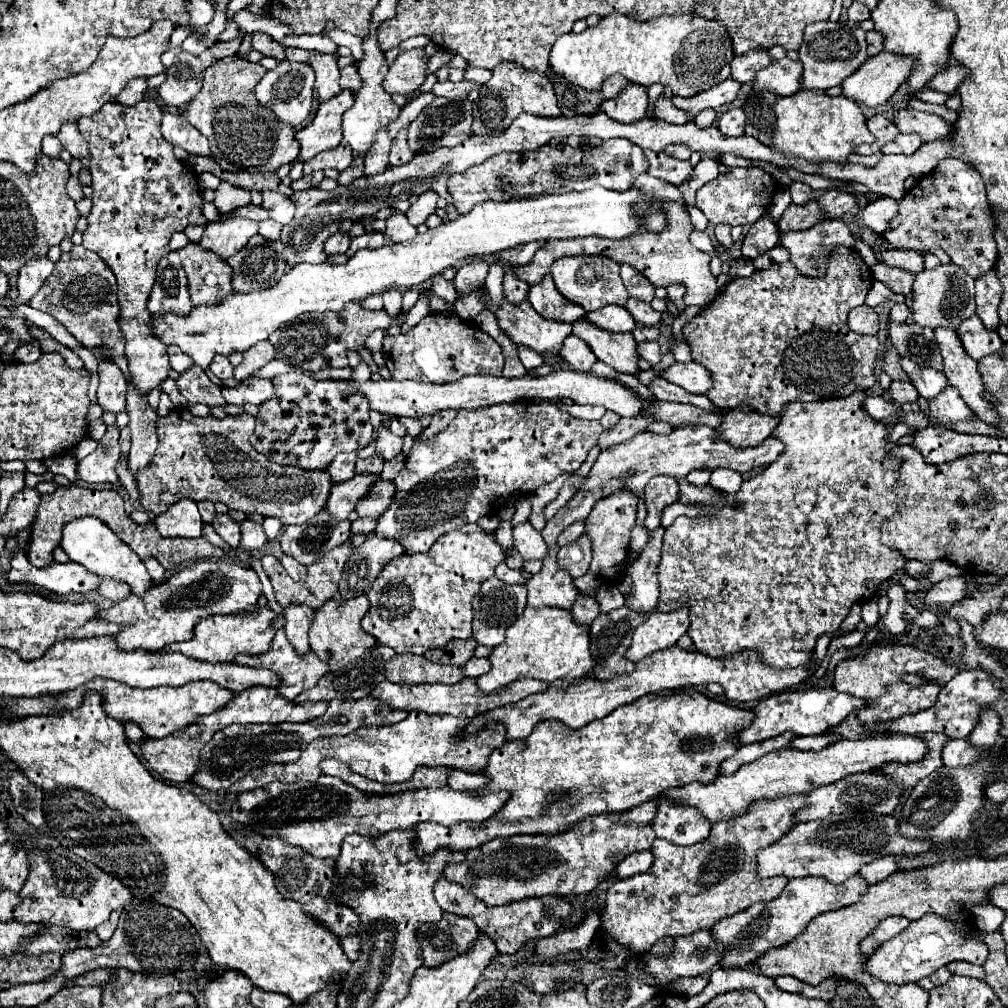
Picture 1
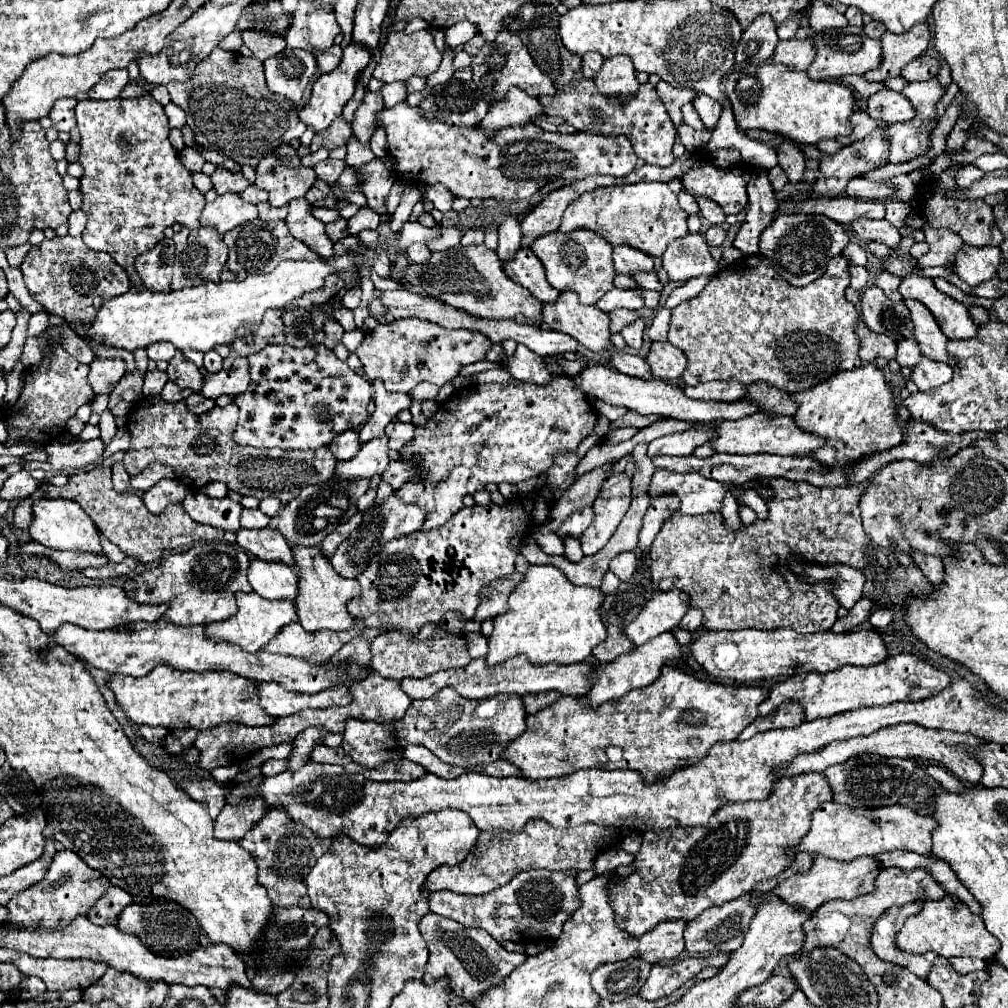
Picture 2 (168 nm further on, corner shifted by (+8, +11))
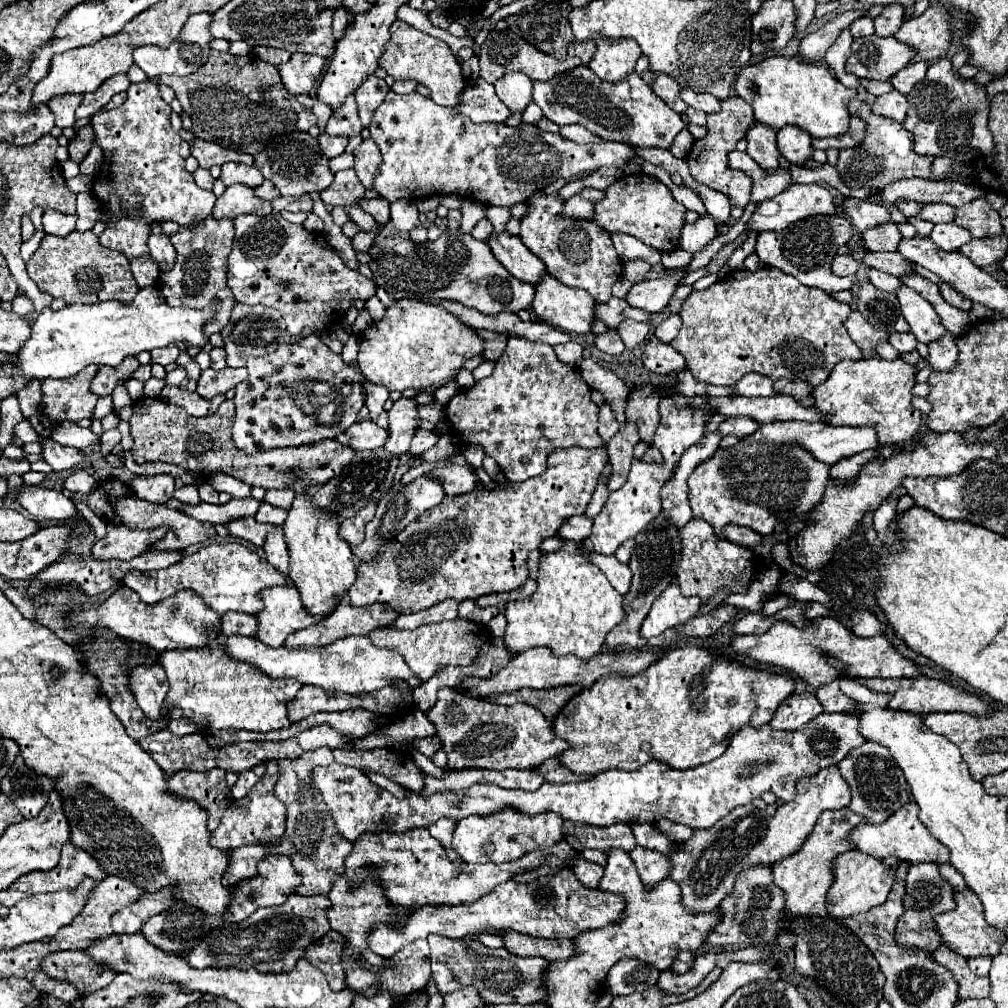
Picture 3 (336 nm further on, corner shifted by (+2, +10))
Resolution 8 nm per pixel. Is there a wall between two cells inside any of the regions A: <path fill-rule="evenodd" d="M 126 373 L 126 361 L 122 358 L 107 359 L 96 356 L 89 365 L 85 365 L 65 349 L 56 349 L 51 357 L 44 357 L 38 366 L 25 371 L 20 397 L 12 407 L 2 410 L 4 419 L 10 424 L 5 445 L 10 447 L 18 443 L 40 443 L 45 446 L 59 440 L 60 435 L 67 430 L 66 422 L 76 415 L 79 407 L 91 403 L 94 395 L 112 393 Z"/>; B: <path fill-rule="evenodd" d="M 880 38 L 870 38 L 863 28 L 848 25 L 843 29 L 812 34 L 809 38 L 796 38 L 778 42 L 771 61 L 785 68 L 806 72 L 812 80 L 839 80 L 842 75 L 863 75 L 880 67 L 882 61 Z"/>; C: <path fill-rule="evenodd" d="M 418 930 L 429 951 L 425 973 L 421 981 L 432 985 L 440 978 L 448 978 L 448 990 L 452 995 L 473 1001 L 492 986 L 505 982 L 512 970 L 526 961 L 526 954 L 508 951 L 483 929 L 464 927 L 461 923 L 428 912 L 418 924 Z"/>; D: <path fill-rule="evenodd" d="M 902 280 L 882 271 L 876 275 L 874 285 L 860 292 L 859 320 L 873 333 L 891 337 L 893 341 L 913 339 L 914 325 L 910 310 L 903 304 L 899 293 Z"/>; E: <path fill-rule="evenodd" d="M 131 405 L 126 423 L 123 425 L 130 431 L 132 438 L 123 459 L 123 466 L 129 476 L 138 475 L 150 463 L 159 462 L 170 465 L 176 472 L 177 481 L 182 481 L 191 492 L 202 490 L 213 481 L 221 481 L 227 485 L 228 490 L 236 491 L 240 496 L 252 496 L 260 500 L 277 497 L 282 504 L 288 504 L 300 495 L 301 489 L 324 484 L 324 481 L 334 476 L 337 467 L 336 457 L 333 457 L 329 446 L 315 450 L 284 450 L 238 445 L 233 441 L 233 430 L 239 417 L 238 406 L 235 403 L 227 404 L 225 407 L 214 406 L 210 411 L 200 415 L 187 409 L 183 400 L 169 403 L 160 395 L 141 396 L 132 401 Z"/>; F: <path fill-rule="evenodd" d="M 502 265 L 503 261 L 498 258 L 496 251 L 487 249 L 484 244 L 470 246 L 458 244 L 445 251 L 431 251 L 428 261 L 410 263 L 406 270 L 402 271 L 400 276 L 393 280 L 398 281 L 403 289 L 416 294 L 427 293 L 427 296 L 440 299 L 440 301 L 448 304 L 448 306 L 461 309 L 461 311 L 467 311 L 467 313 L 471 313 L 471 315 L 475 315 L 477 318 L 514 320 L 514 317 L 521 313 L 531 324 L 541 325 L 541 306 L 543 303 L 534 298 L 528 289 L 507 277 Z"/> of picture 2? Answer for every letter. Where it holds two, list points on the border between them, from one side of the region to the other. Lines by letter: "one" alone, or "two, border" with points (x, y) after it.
A: two, border (89, 365), (86, 378), (91, 388), (97, 393)
B: two, border (811, 35), (816, 51), (815, 57), (806, 71)
C: one
D: two, border (874, 284), (889, 299), (902, 301)
E: one
F: one

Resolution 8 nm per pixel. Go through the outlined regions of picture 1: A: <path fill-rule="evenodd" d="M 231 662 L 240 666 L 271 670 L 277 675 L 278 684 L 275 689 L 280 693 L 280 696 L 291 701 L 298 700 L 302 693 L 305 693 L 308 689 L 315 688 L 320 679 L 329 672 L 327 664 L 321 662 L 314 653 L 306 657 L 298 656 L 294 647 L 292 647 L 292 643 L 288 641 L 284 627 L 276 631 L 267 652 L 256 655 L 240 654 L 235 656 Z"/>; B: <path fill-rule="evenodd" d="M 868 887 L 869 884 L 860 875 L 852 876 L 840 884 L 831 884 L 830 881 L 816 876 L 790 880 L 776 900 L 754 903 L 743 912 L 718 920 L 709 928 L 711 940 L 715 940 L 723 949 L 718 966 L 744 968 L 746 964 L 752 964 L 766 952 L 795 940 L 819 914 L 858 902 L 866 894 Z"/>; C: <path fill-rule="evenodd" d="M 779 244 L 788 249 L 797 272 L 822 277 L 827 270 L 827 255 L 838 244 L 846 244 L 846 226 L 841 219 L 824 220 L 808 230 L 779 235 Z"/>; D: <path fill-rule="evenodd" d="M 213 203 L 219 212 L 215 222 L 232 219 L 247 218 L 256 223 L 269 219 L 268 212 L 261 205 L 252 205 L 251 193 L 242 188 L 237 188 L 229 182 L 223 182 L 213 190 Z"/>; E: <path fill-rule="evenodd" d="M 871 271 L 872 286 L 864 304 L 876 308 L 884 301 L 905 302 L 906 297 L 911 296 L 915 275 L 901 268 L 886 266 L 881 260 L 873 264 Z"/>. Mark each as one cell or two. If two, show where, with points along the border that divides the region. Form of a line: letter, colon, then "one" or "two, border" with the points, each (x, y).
A: one
B: one
C: one
D: two, border (250, 204), (234, 210), (219, 213)
E: two, border (873, 279), (878, 279), (892, 291), (906, 296)

